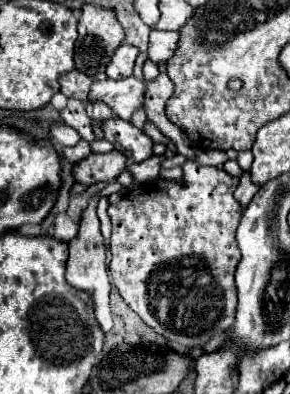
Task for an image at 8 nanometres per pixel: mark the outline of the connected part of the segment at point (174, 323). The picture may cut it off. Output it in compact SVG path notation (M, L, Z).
M160 74L156 80L146 82L146 106L144 112L148 120L166 134L178 154L186 158L184 176L180 182L156 178L132 188L118 204L108 206L108 216L112 220L112 242L110 242L110 274L114 286L126 304L148 324L156 334L164 336L170 342L178 342L186 348L202 346L212 336L228 330L234 324L236 314L236 286L234 270L240 262L240 250L236 246L236 228L242 218L242 208L232 196L238 186L238 178L230 176L222 168L202 166L196 162L196 146L164 116L164 104L172 94L172 82L166 74Z

